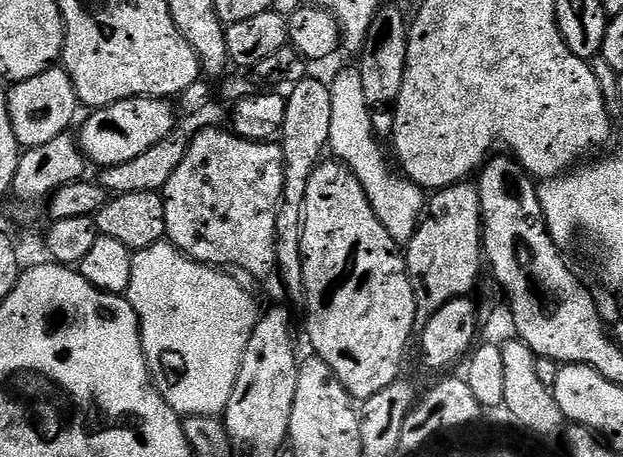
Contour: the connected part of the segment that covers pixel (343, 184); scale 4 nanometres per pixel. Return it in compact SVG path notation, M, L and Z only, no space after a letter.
M323 160L319 162L318 167L314 169L312 176L308 179L308 196L304 200L302 259L304 260L304 288L306 289L304 303L304 309L306 309L306 334L310 337L311 348L314 349L311 351L320 360L324 360L324 364L328 364L328 368L332 368L336 380L340 380L340 384L344 384L344 388L350 393L351 398L355 400L370 398L376 395L376 392L383 391L384 388L400 378L403 373L401 372L402 361L405 360L406 349L410 346L410 337L413 334L415 337L416 327L419 325L416 296L410 283L406 259L403 254L403 247L396 240L392 240L388 228L384 228L384 224L380 224L380 220L376 216L376 212L372 208L372 204L368 200L368 196L364 192L358 177L340 161Z

